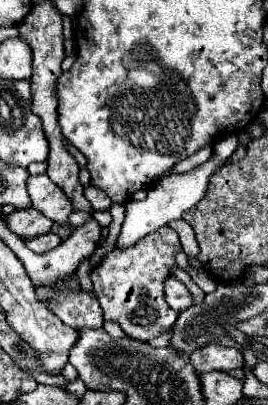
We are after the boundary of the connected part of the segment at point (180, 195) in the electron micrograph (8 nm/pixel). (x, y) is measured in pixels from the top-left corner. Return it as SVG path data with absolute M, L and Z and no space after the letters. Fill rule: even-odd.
M226 134L222 138L218 138L214 142L214 148L212 148L212 156L208 162L196 166L194 170L186 172L186 174L164 174L160 176L150 188L148 188L148 198L142 200L142 202L136 202L136 200L128 200L126 202L126 218L124 218L124 224L122 224L122 232L118 236L118 242L116 246L124 248L124 246L130 246L134 244L136 240L144 238L146 234L166 226L168 222L172 220L178 220L182 218L182 214L186 210L190 210L192 206L196 206L204 196L206 196L206 190L208 190L208 184L210 184L210 178L214 176L214 172L218 172L226 162L228 158L234 154L238 146L238 138L234 134Z

